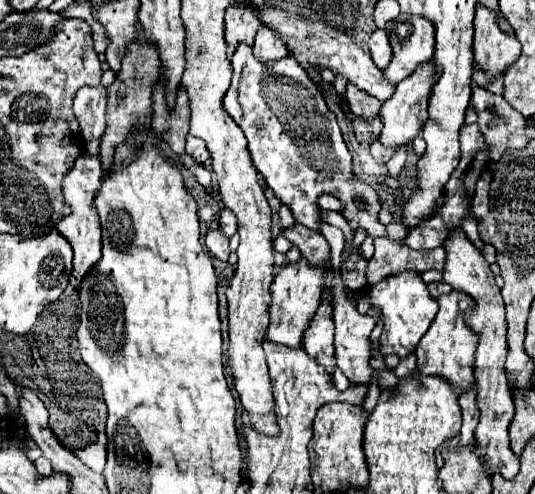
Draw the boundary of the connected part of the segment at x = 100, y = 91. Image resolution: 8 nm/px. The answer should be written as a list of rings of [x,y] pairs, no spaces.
[[[98,85],[82,87],[74,97],[74,115],[80,123],[80,135],[86,141],[100,139],[106,129],[106,95],[108,89],[104,85]]]

